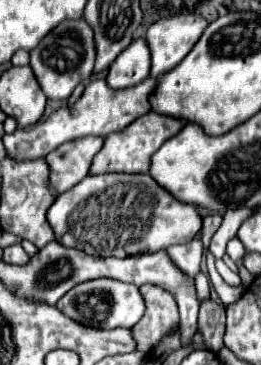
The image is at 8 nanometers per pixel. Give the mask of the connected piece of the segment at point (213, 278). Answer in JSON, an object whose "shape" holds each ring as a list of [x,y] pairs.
{"shape":[[[206,252],[208,278],[210,278],[210,282],[212,282],[214,290],[216,290],[216,294],[220,296],[222,304],[224,304],[224,306],[228,306],[228,304],[236,302],[238,298],[242,298],[242,294],[244,294],[244,286],[238,286],[238,288],[228,286],[228,284],[222,280],[222,276],[218,274],[215,267],[215,260],[215,257],[212,256],[210,252]]]}

